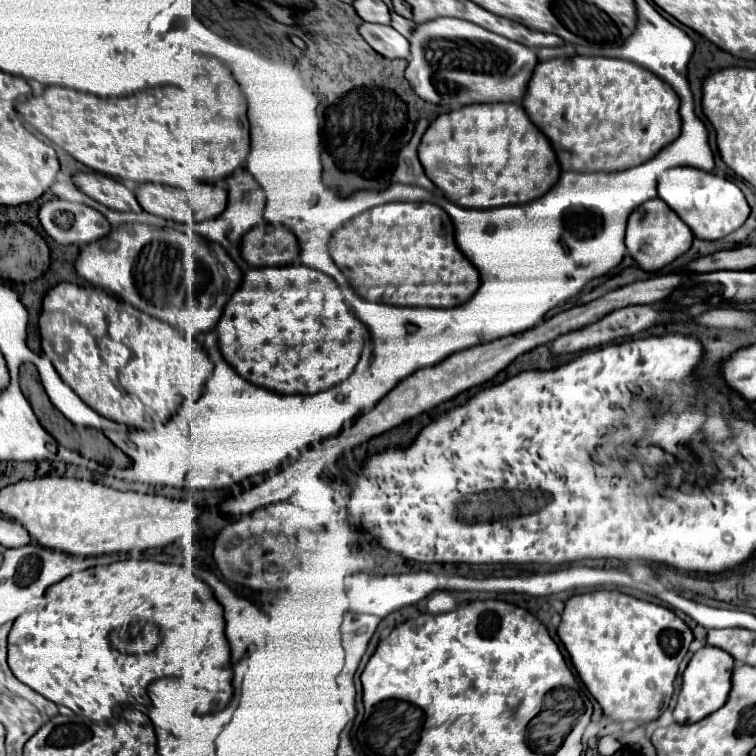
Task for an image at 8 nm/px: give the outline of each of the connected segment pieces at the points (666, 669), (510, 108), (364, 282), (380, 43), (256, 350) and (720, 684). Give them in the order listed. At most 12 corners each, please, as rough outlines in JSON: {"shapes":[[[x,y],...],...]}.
{"shapes":[[[571,597],[557,633],[603,713],[657,721],[693,641],[671,609]],[[517,103],[467,105],[419,145],[459,207],[543,197],[561,167]],[[433,203],[373,207],[329,251],[359,297],[457,307],[481,283]],[[363,22],[358,31],[379,55],[409,59],[409,41],[393,27]],[[255,267],[217,323],[223,357],[277,393],[347,379],[363,323],[339,285]],[[705,645],[691,657],[673,709],[677,723],[725,705],[733,663]]]}

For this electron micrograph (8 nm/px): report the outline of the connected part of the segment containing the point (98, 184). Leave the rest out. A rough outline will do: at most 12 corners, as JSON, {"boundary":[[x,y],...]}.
{"boundary":[[77,173],[71,181],[115,211],[141,213],[133,191],[101,173]]}

